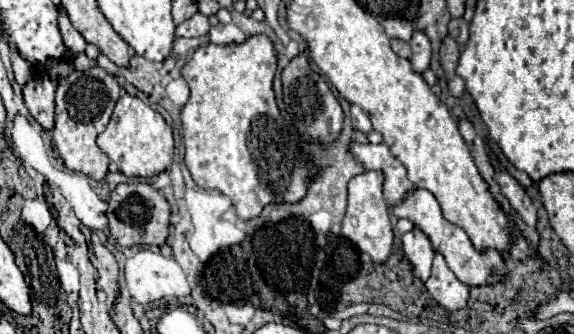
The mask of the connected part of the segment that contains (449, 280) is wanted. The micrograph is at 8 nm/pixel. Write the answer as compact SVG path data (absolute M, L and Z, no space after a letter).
M435 254L431 278L425 282L429 294L447 310L457 310L467 302L469 286L463 284L447 266L445 258Z

